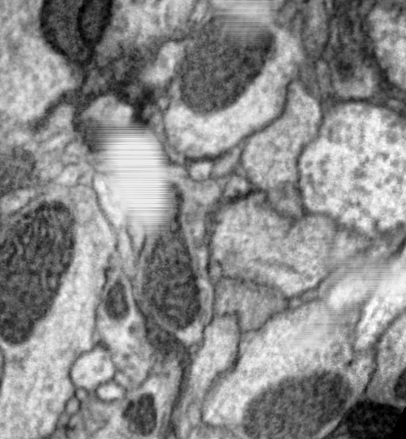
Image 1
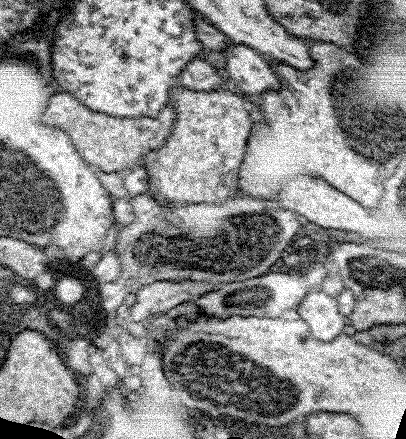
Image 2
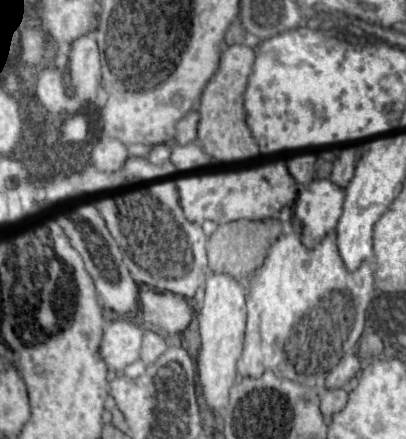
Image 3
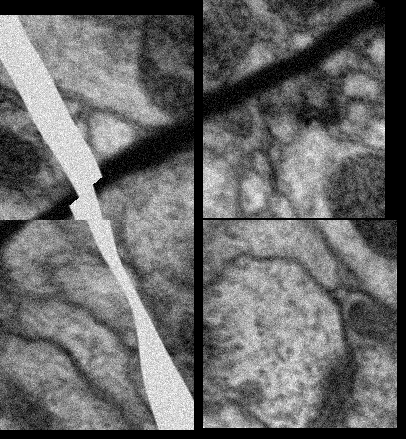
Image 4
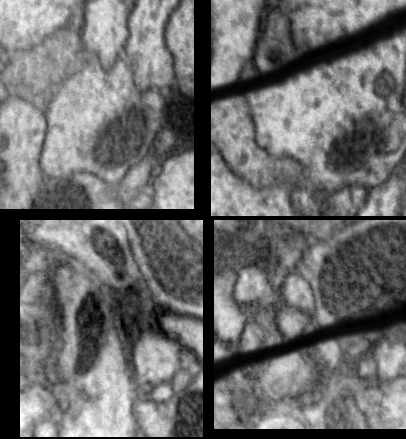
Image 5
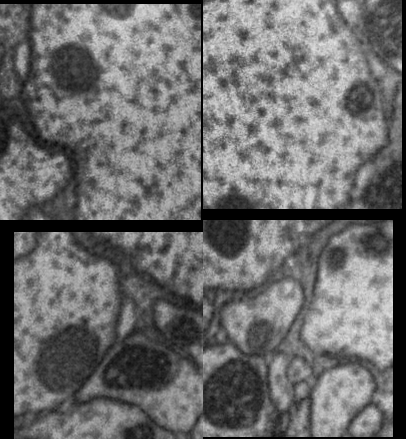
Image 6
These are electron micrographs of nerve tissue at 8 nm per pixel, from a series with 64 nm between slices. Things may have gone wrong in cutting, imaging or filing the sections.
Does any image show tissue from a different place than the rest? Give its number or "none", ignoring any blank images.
6

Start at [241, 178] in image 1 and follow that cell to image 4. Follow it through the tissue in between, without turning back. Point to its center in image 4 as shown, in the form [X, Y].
[254, 191]

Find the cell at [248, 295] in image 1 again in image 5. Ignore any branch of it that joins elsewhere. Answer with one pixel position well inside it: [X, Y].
[39, 74]

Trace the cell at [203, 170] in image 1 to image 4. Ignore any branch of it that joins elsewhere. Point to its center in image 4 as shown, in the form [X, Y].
[260, 164]

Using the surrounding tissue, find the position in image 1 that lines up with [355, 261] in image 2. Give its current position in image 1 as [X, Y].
[149, 401]

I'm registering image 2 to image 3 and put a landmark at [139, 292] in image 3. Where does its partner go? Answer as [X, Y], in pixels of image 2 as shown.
[277, 278]

